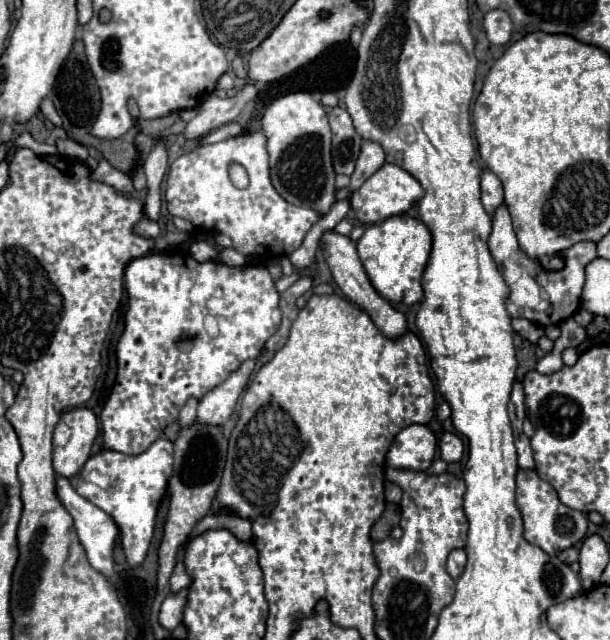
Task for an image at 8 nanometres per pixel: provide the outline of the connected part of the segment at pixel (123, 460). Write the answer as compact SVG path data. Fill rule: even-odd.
M163 437L153 441L151 447L139 455L125 455L125 453L119 453L113 449L101 449L99 453L91 455L87 459L87 463L83 465L77 493L115 519L115 523L121 529L123 551L127 555L127 561L133 567L141 565L141 561L145 559L145 553L147 553L147 547L151 543L153 529L155 529L157 507L159 507L159 501L165 493L171 471L173 471L173 443L169 439L163 439ZM99 471L107 473L111 479ZM103 489L107 489L107 491L103 491Z

